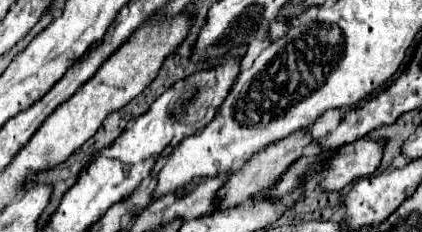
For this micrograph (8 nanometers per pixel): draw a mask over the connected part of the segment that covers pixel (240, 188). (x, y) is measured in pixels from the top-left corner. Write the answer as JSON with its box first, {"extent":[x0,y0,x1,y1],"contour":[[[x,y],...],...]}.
{"extent":[216,128,312,208],"contour":[[[306,128],[304,132],[292,132],[292,136],[286,136],[284,140],[276,142],[276,144],[270,144],[268,148],[264,148],[264,152],[258,152],[256,156],[252,156],[252,160],[248,160],[244,164],[242,170],[234,172],[230,176],[230,180],[226,182],[226,186],[220,190],[220,198],[218,198],[218,206],[216,208],[230,208],[230,206],[238,206],[242,202],[246,202],[250,196],[256,196],[262,188],[268,188],[272,186],[280,176],[282,172],[288,170],[290,164],[296,162],[296,158],[302,156],[302,150],[312,142],[312,134],[310,134],[310,128]]]}

